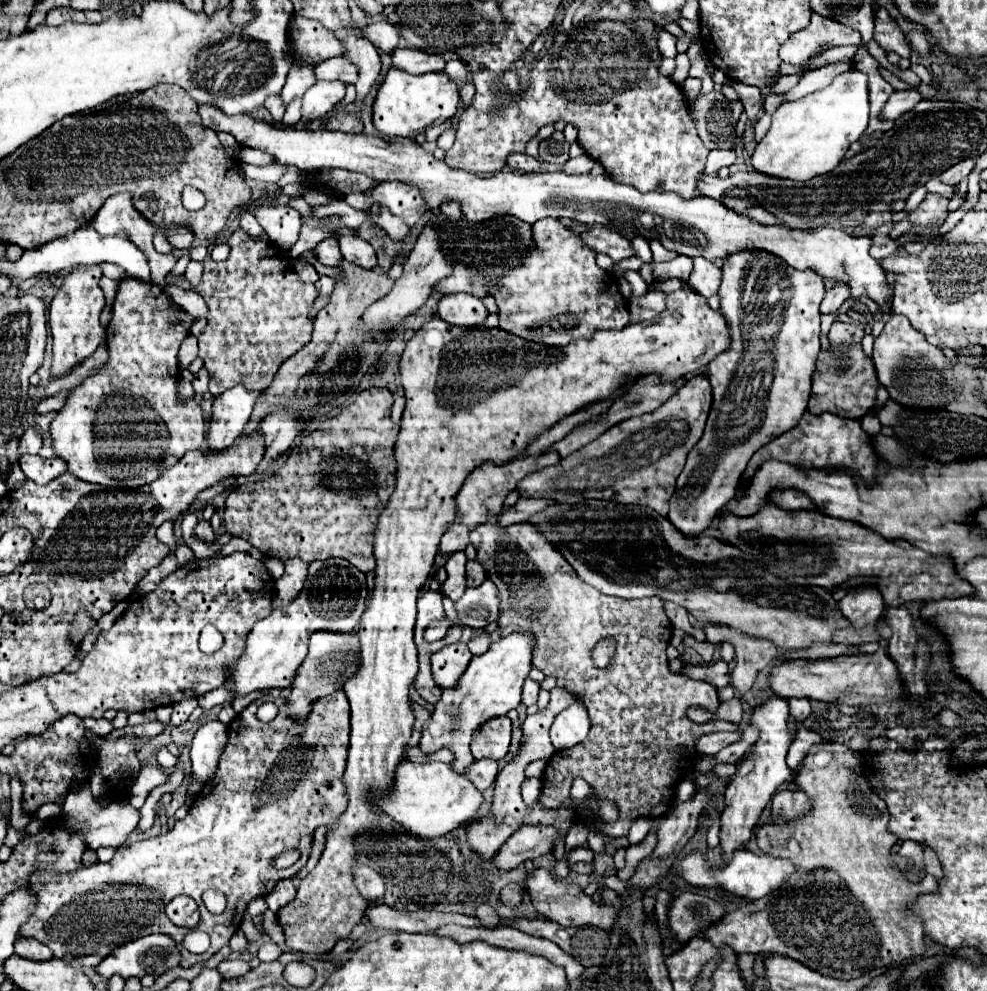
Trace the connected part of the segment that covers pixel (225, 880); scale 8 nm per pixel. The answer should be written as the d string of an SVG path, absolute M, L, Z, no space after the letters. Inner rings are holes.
M342 691L320 699L306 723L292 723L286 717L286 699L284 697L268 697L268 701L278 705L278 715L274 721L264 723L256 717L256 709L266 703L266 695L254 703L250 703L236 719L230 723L230 739L222 753L222 765L218 763L218 771L214 779L204 785L200 795L190 805L188 815L182 821L176 821L174 827L166 835L158 835L146 841L132 843L128 847L120 847L110 863L94 863L90 867L78 867L68 873L52 873L44 879L38 889L38 907L30 921L20 929L18 935L40 939L48 945L56 959L76 961L86 967L94 967L110 955L116 947L150 935L164 933L174 939L176 945L182 943L184 935L190 929L176 927L168 921L164 909L176 895L190 895L200 907L200 923L196 929L206 931L210 935L210 949L202 955L188 955L180 961L180 967L192 967L196 963L208 961L218 949L228 945L230 937L238 931L244 911L254 897L268 895L280 879L294 877L308 861L314 829L320 825L332 825L344 813L348 805L346 785L342 781L348 757L348 735L350 735L350 707L348 699ZM300 849L302 859L288 869L274 869L272 859L286 851ZM206 889L222 889L228 897L228 907L222 915L212 915L206 911L200 895Z

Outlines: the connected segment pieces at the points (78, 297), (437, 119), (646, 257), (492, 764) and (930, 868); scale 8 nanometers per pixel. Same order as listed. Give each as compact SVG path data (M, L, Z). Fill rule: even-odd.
M98 265L78 267L64 279L64 285L58 289L56 297L48 307L48 323L54 339L54 357L50 367L52 379L68 375L74 367L86 361L106 339L106 331L100 325L100 311L104 309L104 293L98 287L100 277L102 271Z
M392 67L386 73L376 93L374 107L372 107L372 123L386 137L414 139L416 135L424 133L426 127L452 119L458 113L458 105L460 105L458 83L450 79L446 73L412 75L412 73L404 73L402 69Z
M636 236L632 240L632 248L636 253L636 257L641 261L652 261L652 253L650 253L650 245L644 237Z
M480 759L476 761L470 771L466 773L466 777L480 789L488 789L494 781L496 781L496 775L498 775L498 763L494 759Z
M926 847L924 850L924 868L928 874L934 876L936 879L941 879L943 877L942 866L941 863L936 860L938 860L938 858L934 851Z

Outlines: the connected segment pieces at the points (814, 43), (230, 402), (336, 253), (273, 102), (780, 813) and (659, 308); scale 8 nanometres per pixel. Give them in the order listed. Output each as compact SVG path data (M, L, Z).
M812 13L810 25L796 35L792 35L782 47L780 47L780 59L784 63L792 65L804 65L808 59L822 49L822 45L838 47L838 45L858 45L860 33L854 29L848 29L828 17L820 17Z
M232 387L224 395L214 399L212 421L206 437L208 451L226 451L234 445L250 419L258 395L258 391Z
M330 237L330 239L322 241L316 247L316 251L318 251L318 261L326 267L338 267L342 263L342 253L340 253L336 237Z
M280 95L268 97L268 99L264 101L264 107L272 113L272 117L274 117L274 121L276 121L276 123L280 123L280 121L282 121L286 107L284 107L284 103L282 103L282 97L280 97Z
M782 789L772 797L772 819L780 821L796 821L806 811L810 811L810 799L804 791L788 791Z
M656 283L648 285L646 295L632 299L628 303L628 311L630 311L630 323L640 323L640 321L648 321L650 317L656 317L658 313L662 313L666 307L666 297L664 291L660 291L656 287Z

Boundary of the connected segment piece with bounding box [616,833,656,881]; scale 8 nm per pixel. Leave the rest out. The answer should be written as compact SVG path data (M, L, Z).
M650 833L640 845L630 845L630 849L626 849L626 867L616 873L618 879L620 879L620 881L628 881L628 879L632 877L636 865L638 865L642 859L650 857L650 853L654 851L654 847L656 847L656 835L654 835L654 833Z

